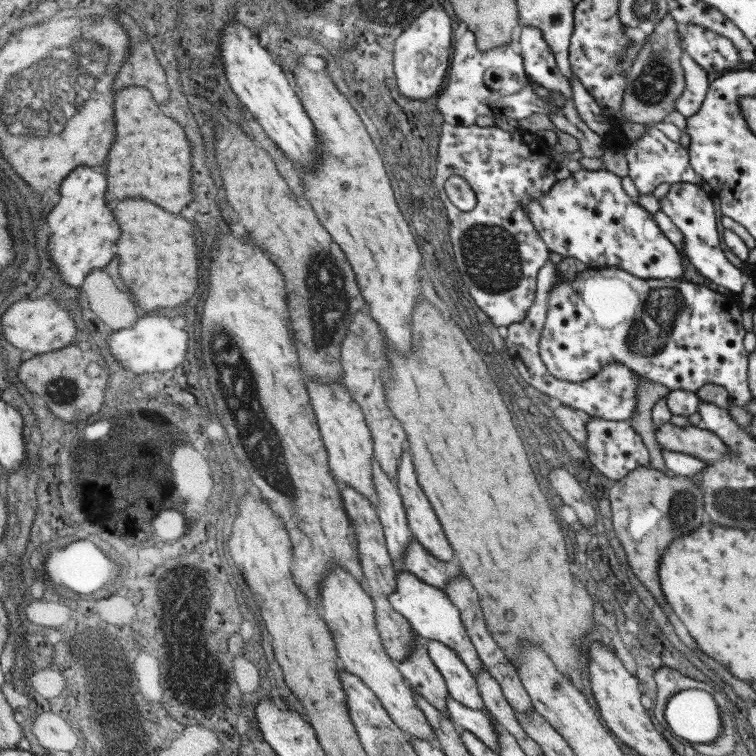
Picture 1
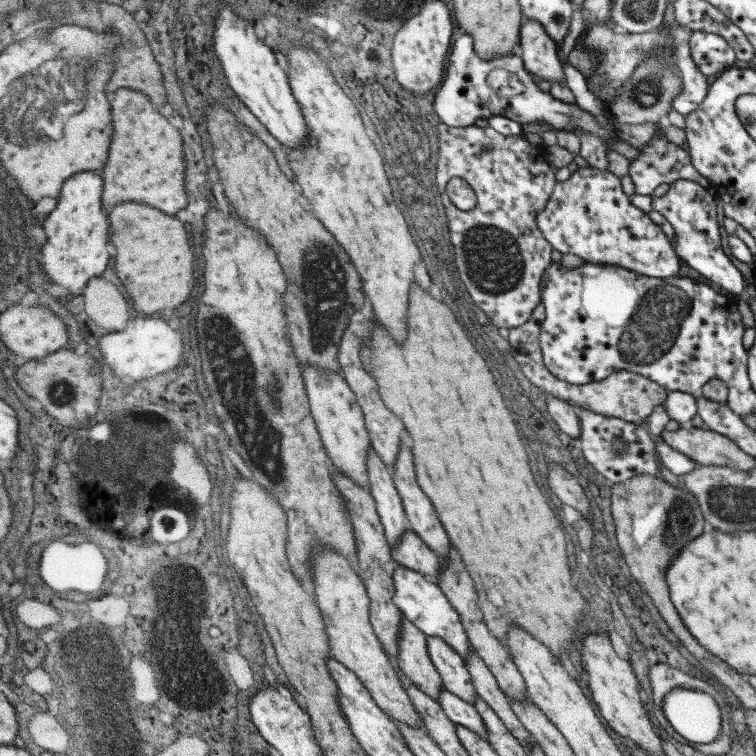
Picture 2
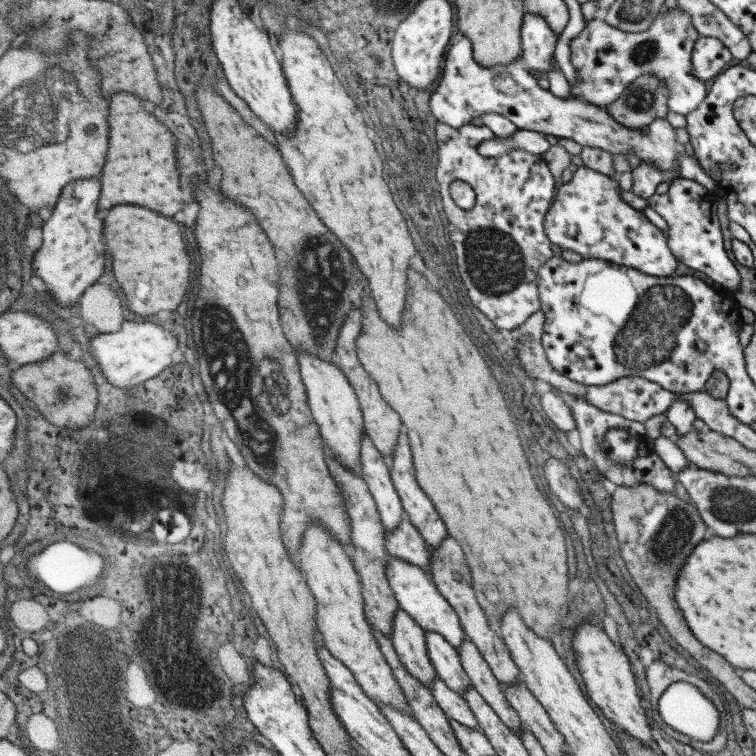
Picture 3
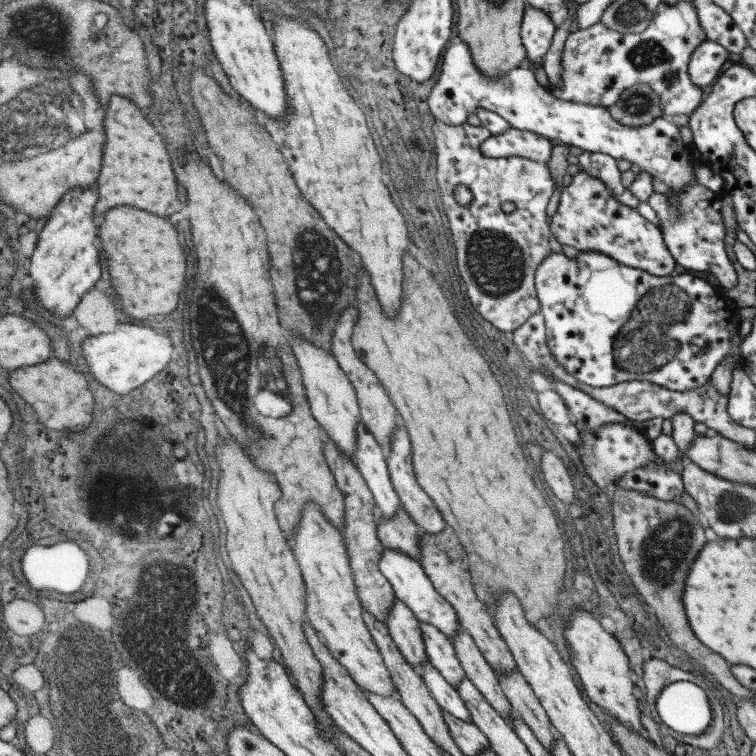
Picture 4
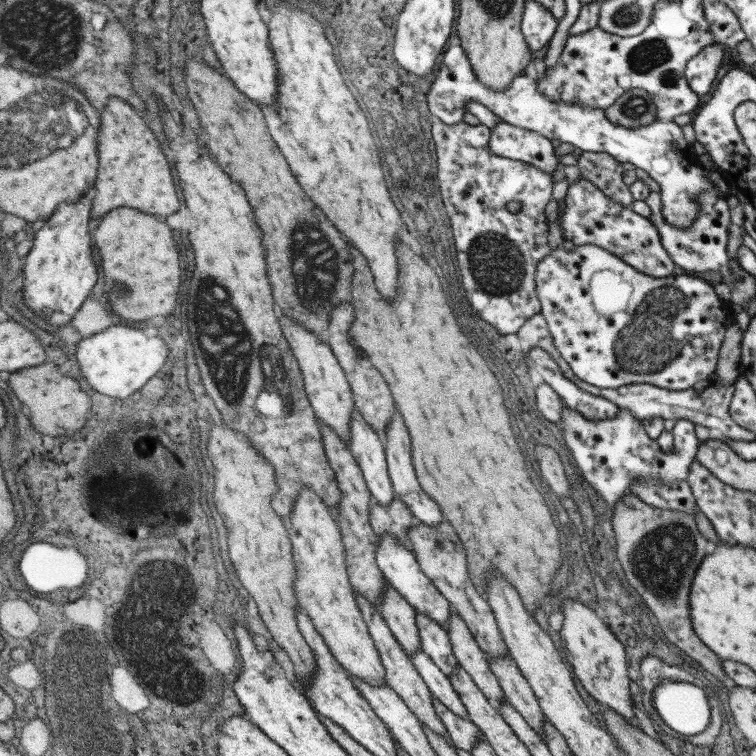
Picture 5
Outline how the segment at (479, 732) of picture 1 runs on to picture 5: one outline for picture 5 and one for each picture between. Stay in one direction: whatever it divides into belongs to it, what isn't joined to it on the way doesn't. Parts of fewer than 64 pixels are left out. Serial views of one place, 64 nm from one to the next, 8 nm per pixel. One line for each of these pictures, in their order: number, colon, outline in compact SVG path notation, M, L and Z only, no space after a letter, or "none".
2: M443 686L439 690L439 700L437 700L445 712L445 716L453 722L453 724L459 724L461 728L467 728L471 730L473 734L477 734L479 738L485 738L487 740L487 732L483 728L483 722L481 722L481 716L475 712L475 706L467 704L465 700L457 698L455 694L447 692Z
3: M435 678L431 682L431 694L433 694L433 700L437 700L437 706L443 710L443 714L447 718L453 718L463 726L479 730L471 708L465 704L465 700L457 692L447 688L447 684L441 678Z
4: M425 658L425 662L417 668L419 676L423 678L427 690L431 692L433 700L439 704L441 710L447 710L449 714L453 714L455 718L463 720L463 722L471 722L471 714L469 710L465 708L463 700L459 698L457 690L433 668L433 664Z
5: M419 648L417 654L409 656L413 662L413 668L419 672L419 676L423 678L423 682L427 684L431 696L435 700L439 700L441 704L445 704L453 714L461 716L463 720L467 718L467 710L459 698L459 694L453 690L449 678L437 668L437 664Z

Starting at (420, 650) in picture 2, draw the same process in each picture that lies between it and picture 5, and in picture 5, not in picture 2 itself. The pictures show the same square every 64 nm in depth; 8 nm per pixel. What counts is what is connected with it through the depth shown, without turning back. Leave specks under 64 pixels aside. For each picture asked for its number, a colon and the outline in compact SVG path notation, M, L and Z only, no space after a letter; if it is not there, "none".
3: M397 608L393 616L391 638L399 660L409 670L409 674L417 678L427 690L431 690L431 682L437 678L437 672L427 656L425 630L403 608Z
4: M393 600L391 614L387 618L387 626L393 634L393 642L397 644L399 652L417 672L417 668L425 662L427 654L423 648L419 620L415 618L413 610L409 610L401 600Z
5: M383 588L385 596L383 596L383 604L381 604L381 614L385 616L387 624L391 626L391 634L397 638L397 642L401 644L401 648L413 656L419 652L421 642L419 642L419 632L415 626L415 608L395 590L391 588Z

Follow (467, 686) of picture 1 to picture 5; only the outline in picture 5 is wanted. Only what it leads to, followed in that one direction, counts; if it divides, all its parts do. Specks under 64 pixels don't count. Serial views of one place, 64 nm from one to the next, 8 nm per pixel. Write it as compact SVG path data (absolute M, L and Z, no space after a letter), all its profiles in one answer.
M415 614L415 626L417 626L417 632L419 632L421 650L449 678L457 668L457 660L453 656L453 648L451 648L447 630L439 622L435 622L435 620L431 620L429 616L423 616L423 614Z

